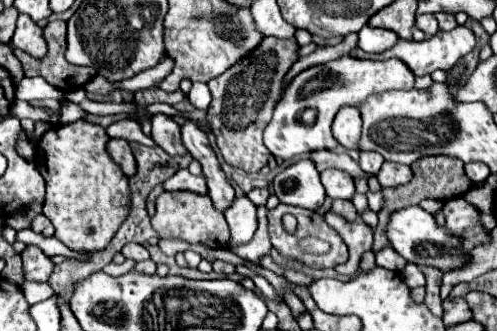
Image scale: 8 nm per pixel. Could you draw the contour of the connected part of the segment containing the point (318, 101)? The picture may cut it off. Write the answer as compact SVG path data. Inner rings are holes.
M343 55L339 59L327 61L323 65L313 65L299 75L295 75L285 87L283 99L277 103L271 123L265 129L265 145L275 157L293 159L295 155L335 149L339 143L331 135L331 123L335 113L345 105L361 105L367 97L391 91L391 89L413 89L415 75L401 59L369 61ZM307 111L313 119L307 117Z

